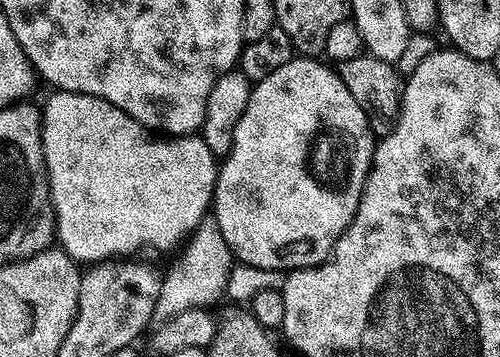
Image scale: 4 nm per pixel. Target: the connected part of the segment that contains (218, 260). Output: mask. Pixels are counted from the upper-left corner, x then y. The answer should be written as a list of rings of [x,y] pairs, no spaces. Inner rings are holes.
[[[204,216],[188,236],[186,243],[179,259],[160,280],[157,302],[154,305],[154,322],[168,320],[185,309],[211,307],[211,304],[222,300],[227,292],[229,273],[234,267],[235,258],[214,216]]]

